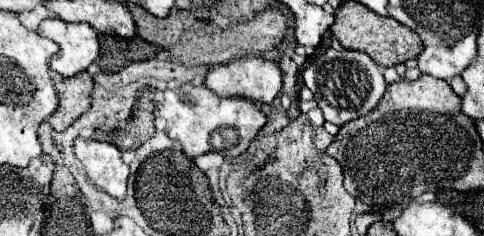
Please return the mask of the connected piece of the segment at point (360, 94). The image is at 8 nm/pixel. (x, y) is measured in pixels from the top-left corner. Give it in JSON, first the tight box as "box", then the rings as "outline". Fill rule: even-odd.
{"box":[302,48,386,126],"outline":[[[328,48],[302,72],[302,78],[304,84],[314,92],[314,100],[324,112],[324,118],[336,126],[368,114],[386,92],[386,80],[380,66],[370,60],[368,54],[344,48]]]}

